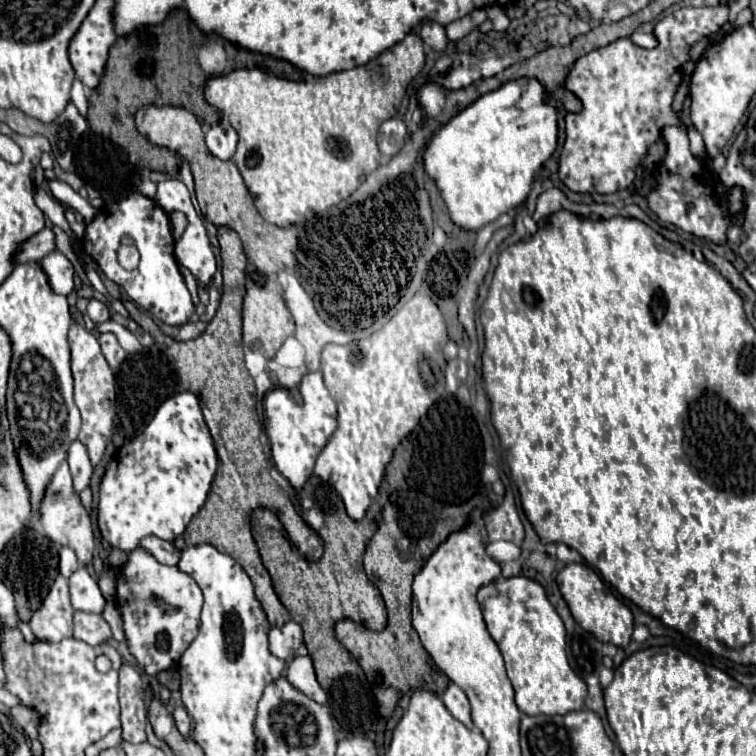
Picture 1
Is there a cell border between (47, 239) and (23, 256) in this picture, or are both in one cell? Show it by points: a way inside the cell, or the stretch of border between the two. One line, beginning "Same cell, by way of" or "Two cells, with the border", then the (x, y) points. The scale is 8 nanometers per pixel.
Same cell, by way of (35, 253)

